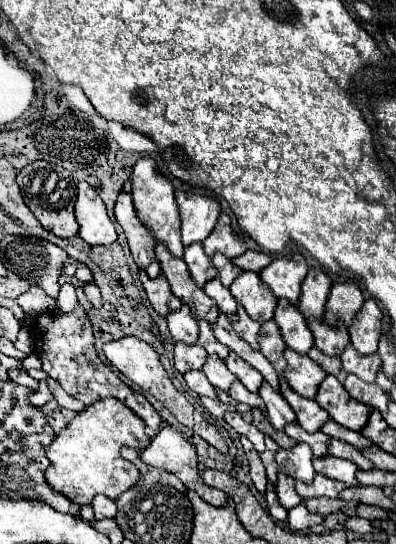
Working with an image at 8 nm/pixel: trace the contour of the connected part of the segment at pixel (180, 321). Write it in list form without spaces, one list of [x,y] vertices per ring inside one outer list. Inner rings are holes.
[[[183,305],[175,313],[169,313],[167,323],[169,323],[169,331],[171,331],[175,341],[185,341],[189,345],[197,343],[197,337],[199,337],[197,319],[193,317],[193,313],[191,313],[191,309],[187,305]]]

